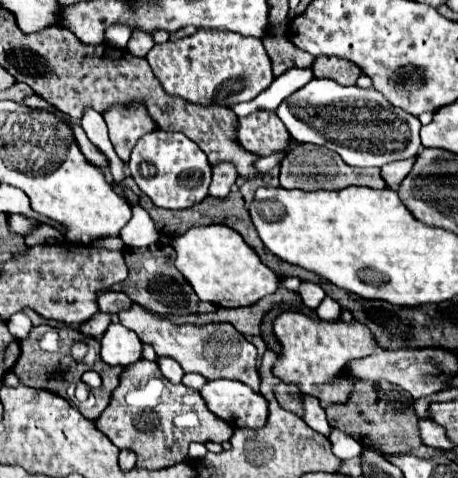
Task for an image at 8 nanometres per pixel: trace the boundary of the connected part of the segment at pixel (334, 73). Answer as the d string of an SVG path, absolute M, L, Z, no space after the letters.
M335 56L315 58L311 70L313 70L315 78L329 78L341 86L353 86L357 82L357 78L361 76L361 70L353 62L335 58Z

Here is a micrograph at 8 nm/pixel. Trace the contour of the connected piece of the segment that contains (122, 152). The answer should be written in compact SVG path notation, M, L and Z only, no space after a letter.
M141 104L115 106L113 110L105 112L103 118L109 126L109 138L115 146L115 152L125 162L129 162L129 154L135 142L155 128L153 120L147 116L145 106Z

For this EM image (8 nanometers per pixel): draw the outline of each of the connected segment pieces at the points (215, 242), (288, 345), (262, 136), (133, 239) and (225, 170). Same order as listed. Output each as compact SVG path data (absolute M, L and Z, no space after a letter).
M211 224L211 226L195 226L185 234L171 240L171 246L177 252L175 268L187 278L193 286L195 294L203 302L211 302L219 308L239 308L251 306L265 296L271 296L281 280L273 270L269 270L253 252L253 248L229 226Z
M283 312L273 324L273 332L283 346L283 352L279 354L279 360L273 368L273 374L283 382L299 384L301 394L317 396L323 406L331 402L345 402L349 398L353 380L341 376L347 360L369 356L377 348L373 334L369 334L365 326L361 326L355 320L351 324L343 320L317 322L299 312Z
M259 110L251 116L239 118L239 142L259 156L269 156L273 150L289 146L291 140L283 122L273 112Z
M125 190L127 200L133 208L133 218L129 220L129 224L125 226L125 230L119 234L121 240L125 242L125 246L149 246L153 242L159 240L159 232L153 226L151 216L139 206L137 196L129 190Z
M229 162L217 164L213 168L213 182L209 186L209 194L217 196L217 198L225 198L225 194L229 194L235 180L237 180L237 174L233 170L233 164L229 164Z

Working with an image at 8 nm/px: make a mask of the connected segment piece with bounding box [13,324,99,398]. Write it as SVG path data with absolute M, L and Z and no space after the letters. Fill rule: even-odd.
M37 326L37 328L31 328L29 336L21 340L21 358L17 360L17 366L13 366L13 372L17 374L17 378L21 380L21 384L25 386L31 386L31 388L39 388L39 390L49 390L49 392L55 392L63 398L67 398L67 386L71 384L77 384L81 382L81 374L85 370L89 370L89 366L85 366L83 362L75 362L73 356L69 354L67 348L71 348L71 344L75 340L85 340L87 346L93 346L93 348L99 348L99 342L95 338L89 338L89 336L83 336L81 332L73 330L71 326L61 326L61 328L53 328L53 326ZM47 332L57 332L57 342L59 342L59 350L57 352L47 352L41 348L41 338L47 334Z

